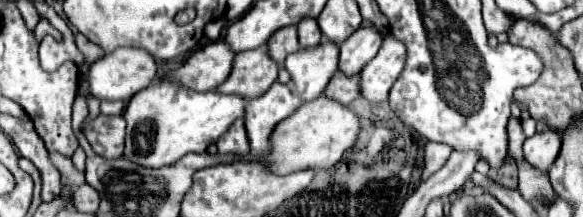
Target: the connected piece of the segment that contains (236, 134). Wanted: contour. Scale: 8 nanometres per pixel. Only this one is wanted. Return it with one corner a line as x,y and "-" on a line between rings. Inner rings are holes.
239,118
237,122
233,122
233,126
217,140
217,148
221,154
247,154
249,152
249,140
247,140
247,132
245,132
245,124
243,118

